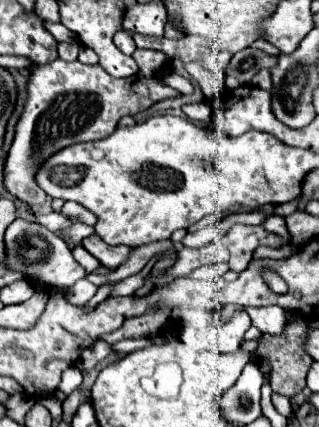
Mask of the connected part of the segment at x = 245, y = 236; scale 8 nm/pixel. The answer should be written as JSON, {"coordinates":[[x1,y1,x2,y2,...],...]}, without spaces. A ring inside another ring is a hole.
{"coordinates":[[246,224,232,226,224,238,226,240,222,240,222,244,227,245,230,253,229,268,237,273,247,268,258,246,278,248,282,244,280,236,266,232,262,226,246,226]]}

